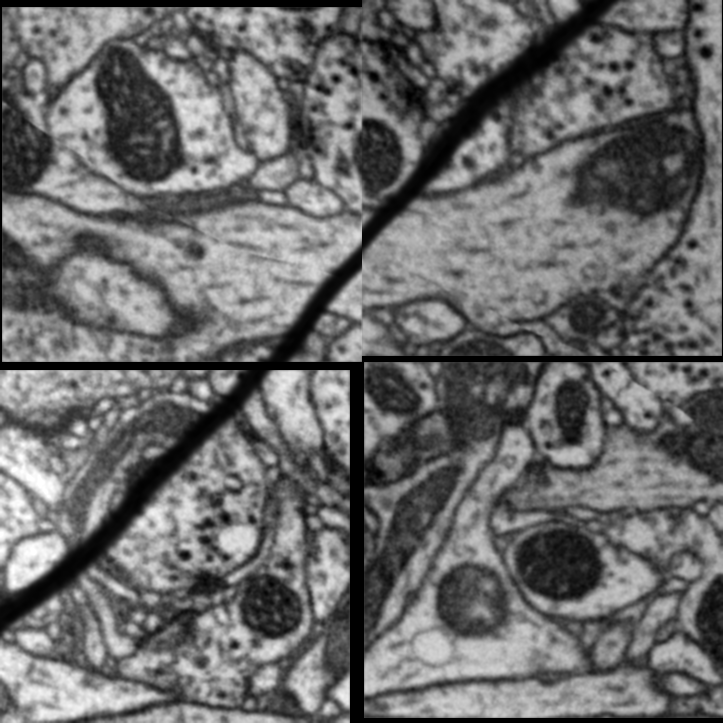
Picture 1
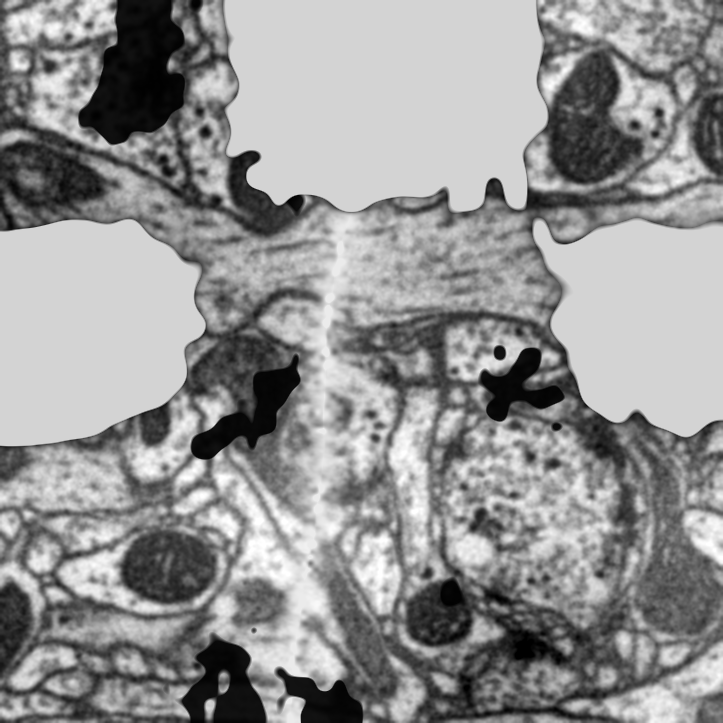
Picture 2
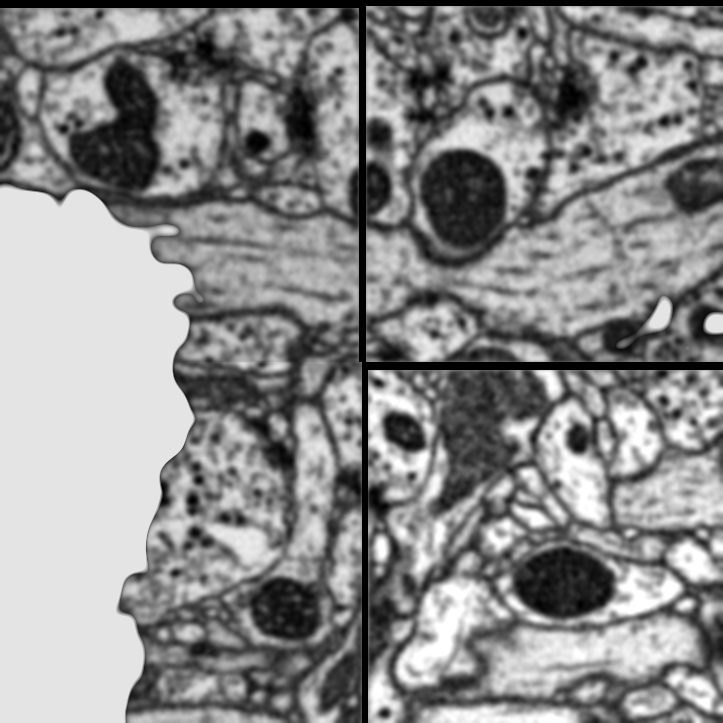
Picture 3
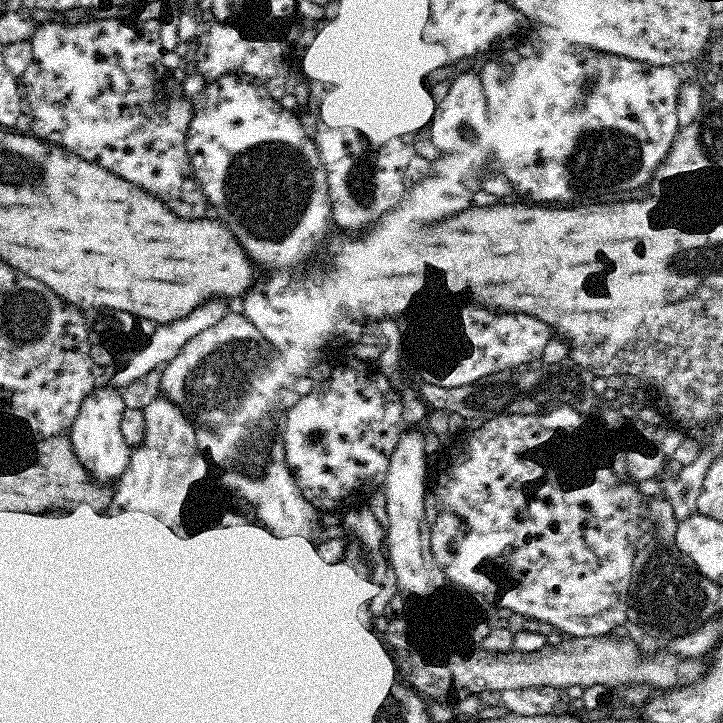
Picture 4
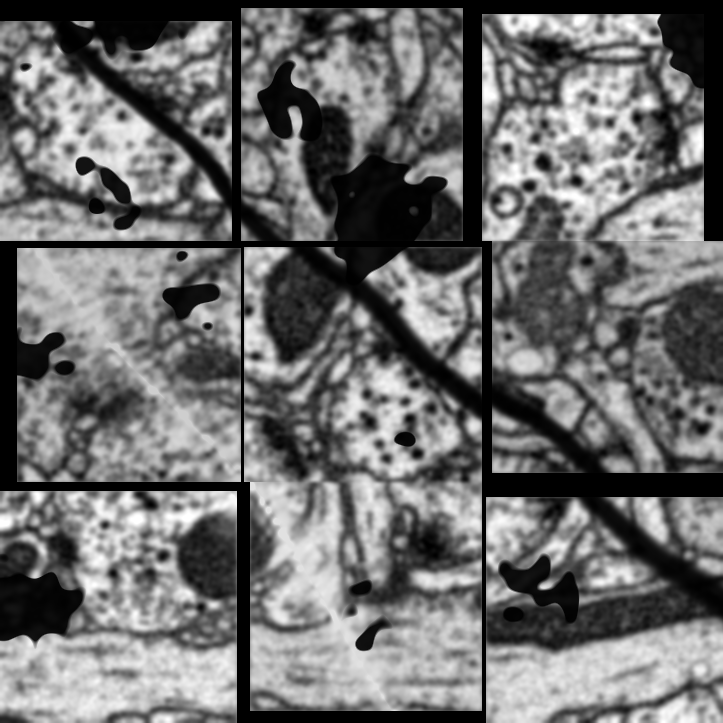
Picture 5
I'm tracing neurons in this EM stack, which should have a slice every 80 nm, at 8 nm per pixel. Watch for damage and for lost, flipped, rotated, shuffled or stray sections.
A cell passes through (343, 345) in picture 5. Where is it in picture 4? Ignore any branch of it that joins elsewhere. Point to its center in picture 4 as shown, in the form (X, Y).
(537, 393)

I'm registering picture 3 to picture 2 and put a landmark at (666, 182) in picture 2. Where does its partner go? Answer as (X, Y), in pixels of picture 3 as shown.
(52, 183)

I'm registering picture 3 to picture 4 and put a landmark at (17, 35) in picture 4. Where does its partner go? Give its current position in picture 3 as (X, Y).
(715, 48)

